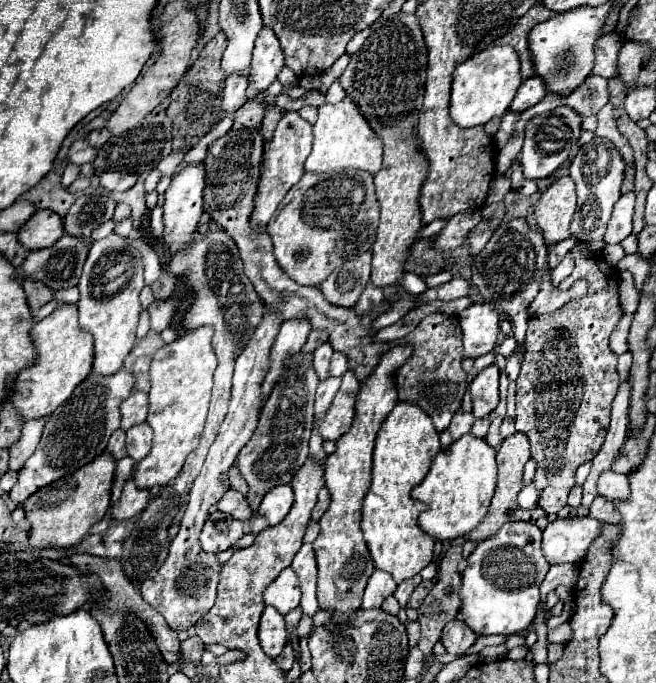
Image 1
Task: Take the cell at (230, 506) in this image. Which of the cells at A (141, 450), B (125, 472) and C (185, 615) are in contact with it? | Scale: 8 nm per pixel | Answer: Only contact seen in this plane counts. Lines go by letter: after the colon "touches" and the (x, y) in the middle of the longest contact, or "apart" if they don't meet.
A: apart
B: apart
C: touches (223, 494)

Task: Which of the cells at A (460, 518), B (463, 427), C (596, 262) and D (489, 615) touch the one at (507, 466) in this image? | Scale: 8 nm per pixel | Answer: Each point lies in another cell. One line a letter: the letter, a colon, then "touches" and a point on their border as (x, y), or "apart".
A: touches (491, 498)
B: apart
C: touches (528, 441)
D: touches (494, 533)

